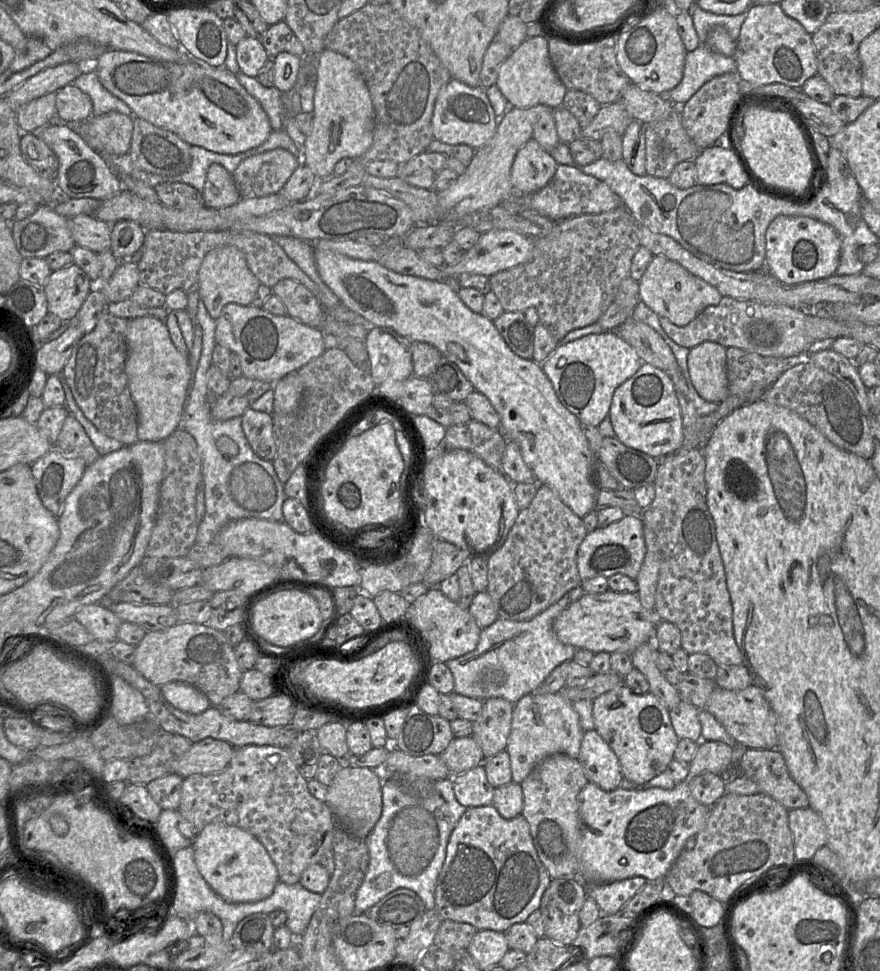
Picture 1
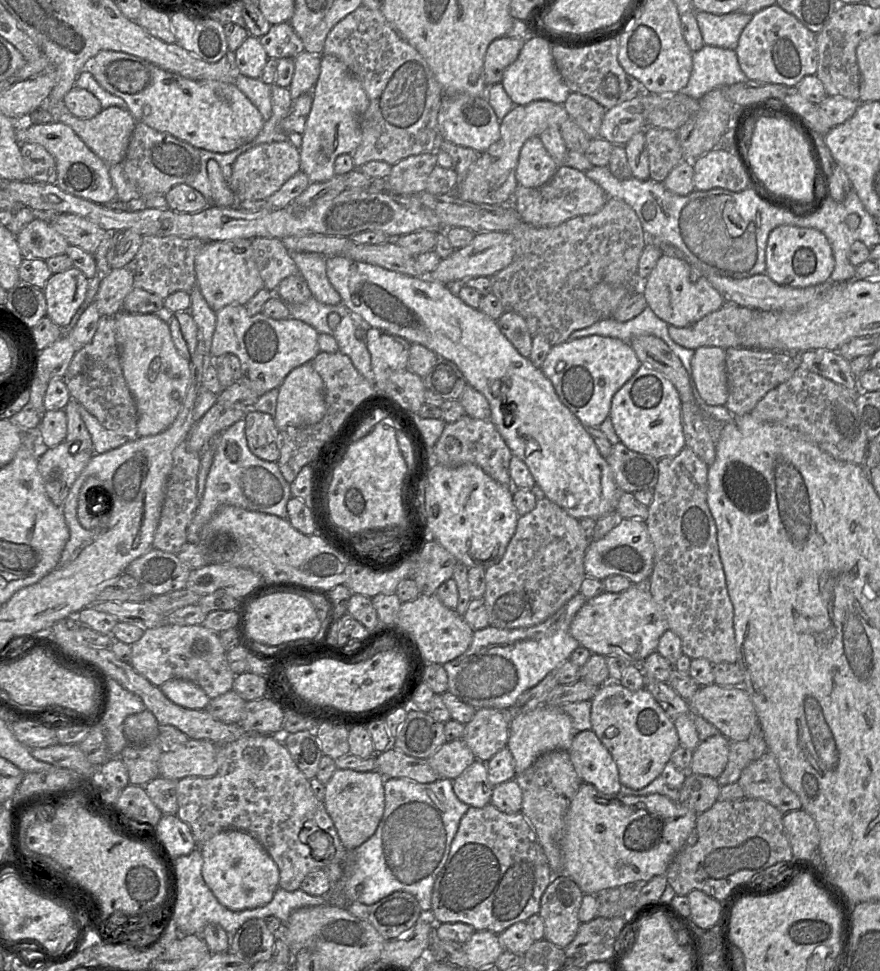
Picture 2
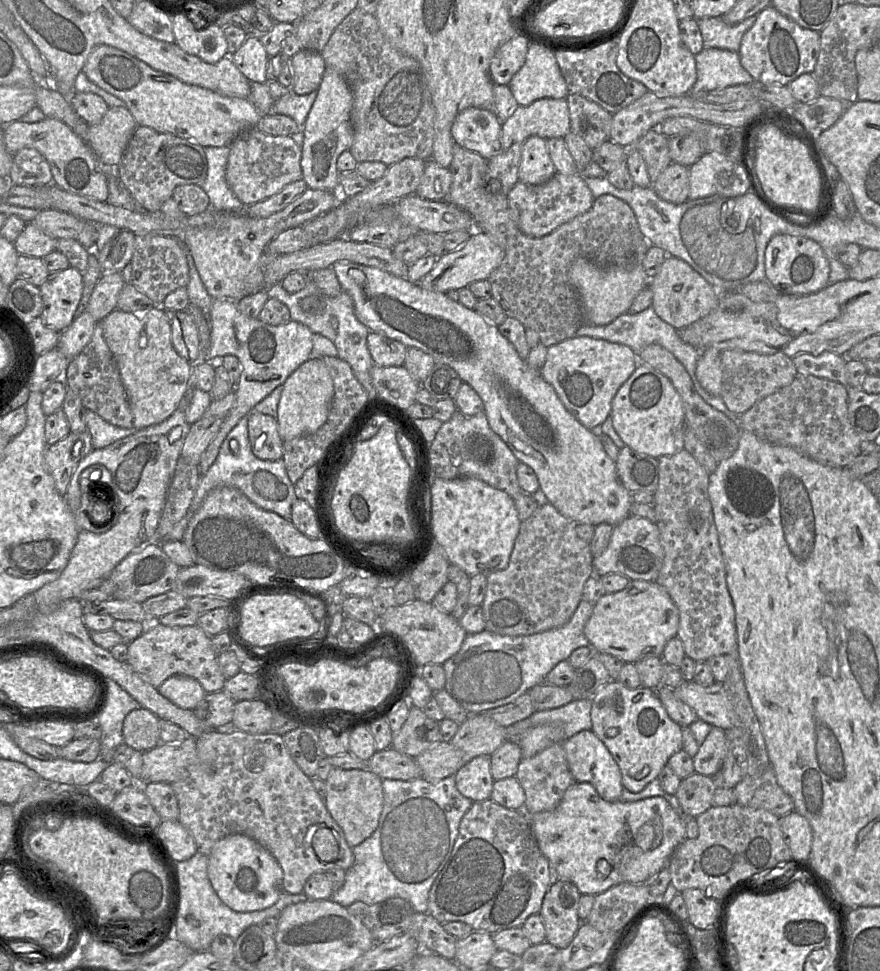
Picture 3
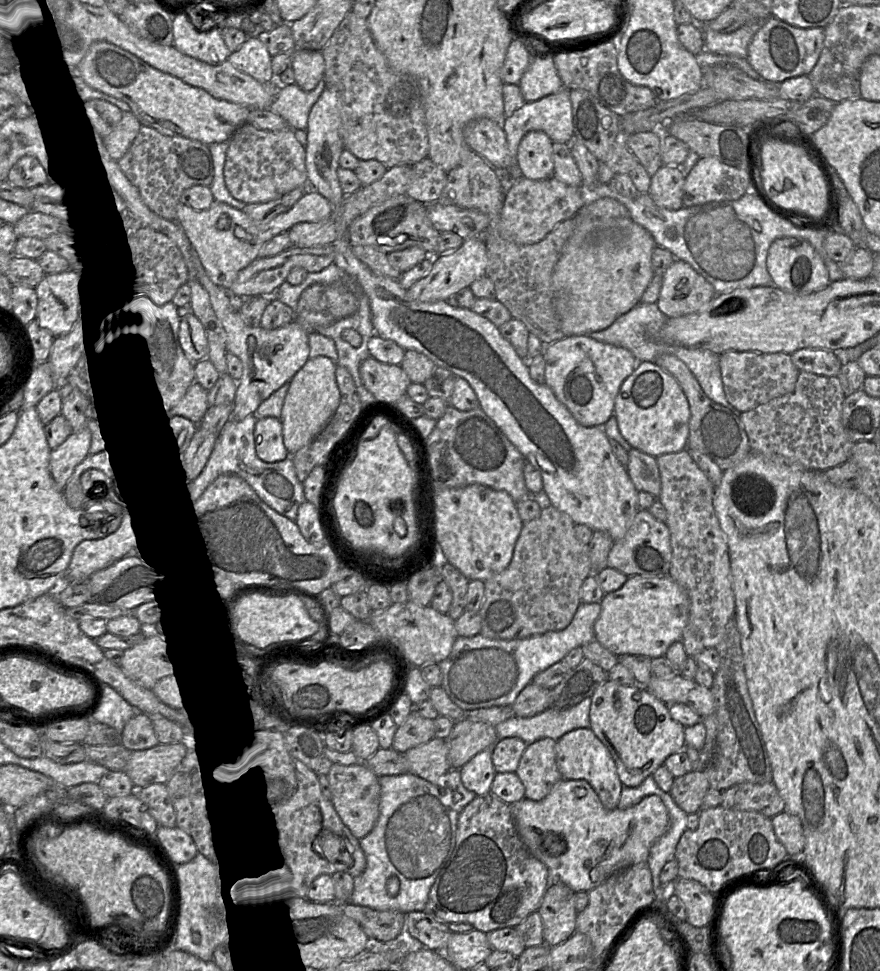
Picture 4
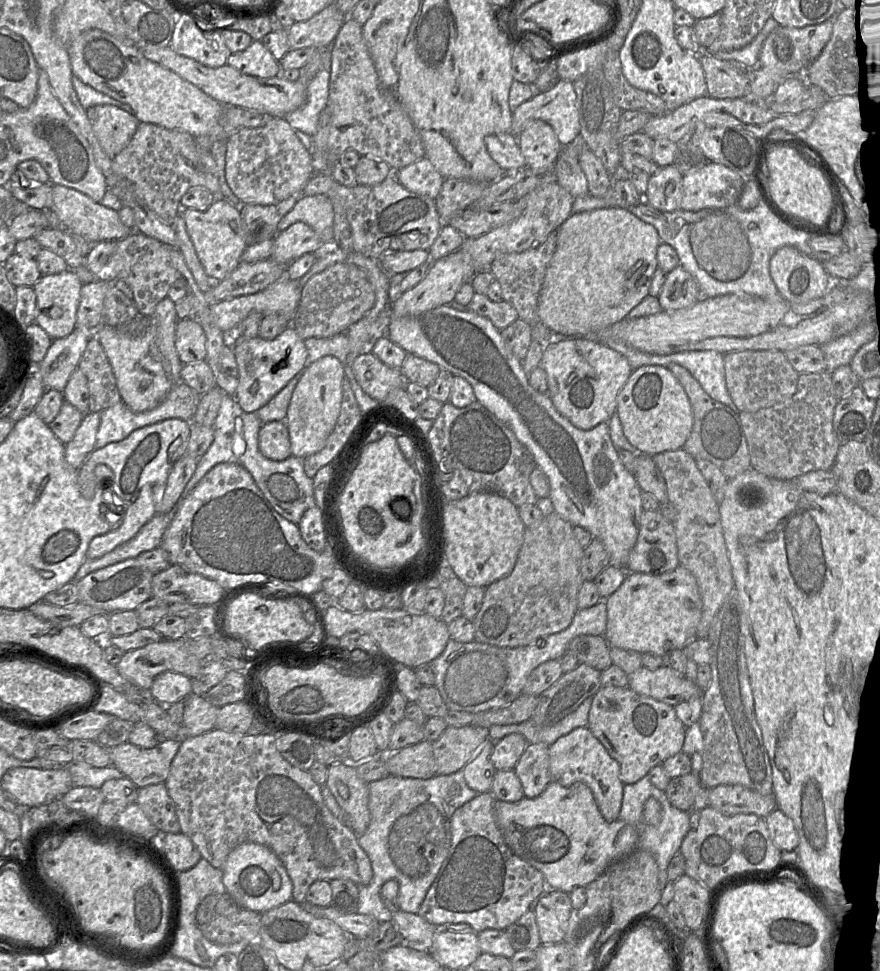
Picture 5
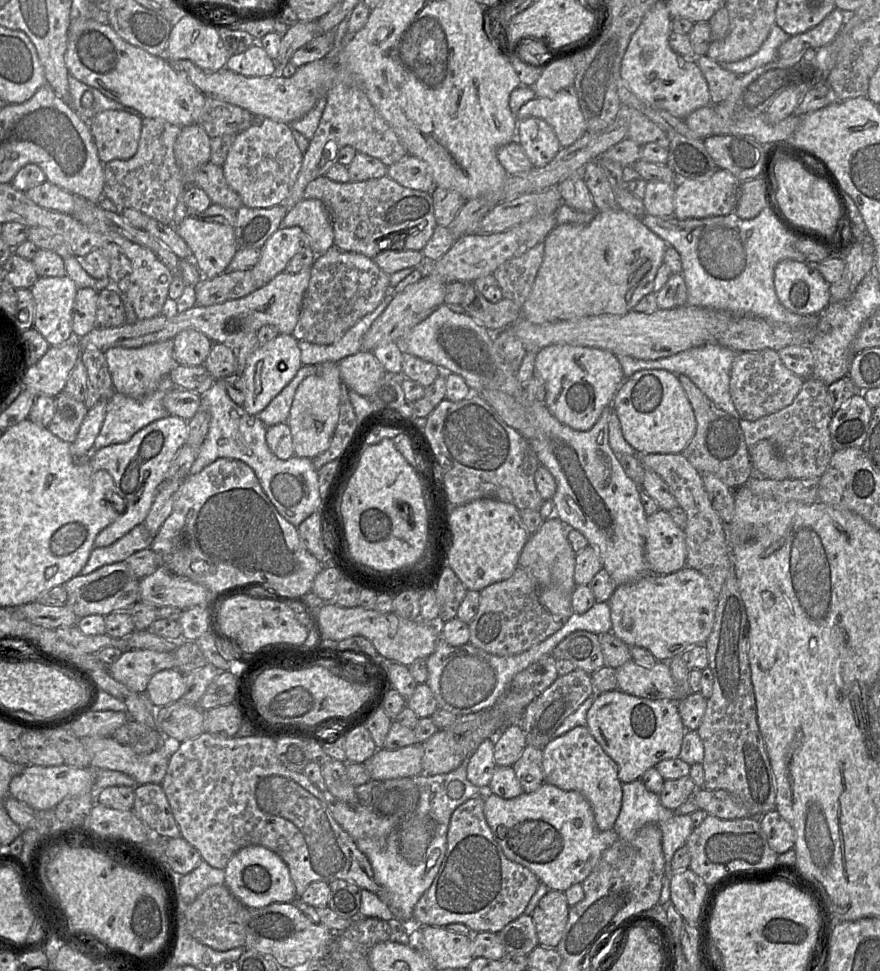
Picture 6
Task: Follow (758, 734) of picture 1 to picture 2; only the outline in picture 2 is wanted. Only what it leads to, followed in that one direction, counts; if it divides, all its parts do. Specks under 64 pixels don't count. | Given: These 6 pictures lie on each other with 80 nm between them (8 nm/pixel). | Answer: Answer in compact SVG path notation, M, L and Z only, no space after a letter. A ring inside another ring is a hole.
M715 683L700 686L688 701L694 715L714 725L729 741L744 741L756 725L760 725L753 702L742 686L720 686Z

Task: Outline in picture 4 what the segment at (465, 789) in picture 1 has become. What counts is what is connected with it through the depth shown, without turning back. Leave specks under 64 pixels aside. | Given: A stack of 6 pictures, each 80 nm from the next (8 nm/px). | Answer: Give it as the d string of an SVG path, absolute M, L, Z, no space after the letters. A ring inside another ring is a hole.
M491 749L477 753L460 769L461 781L466 789L481 796L491 792L496 771L492 763Z

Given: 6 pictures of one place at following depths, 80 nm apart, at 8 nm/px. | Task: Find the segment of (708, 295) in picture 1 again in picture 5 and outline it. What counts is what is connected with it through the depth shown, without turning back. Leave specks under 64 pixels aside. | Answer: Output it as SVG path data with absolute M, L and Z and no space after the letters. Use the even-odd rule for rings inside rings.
M681 264L667 274L658 296L662 311L686 309L701 299L697 281Z

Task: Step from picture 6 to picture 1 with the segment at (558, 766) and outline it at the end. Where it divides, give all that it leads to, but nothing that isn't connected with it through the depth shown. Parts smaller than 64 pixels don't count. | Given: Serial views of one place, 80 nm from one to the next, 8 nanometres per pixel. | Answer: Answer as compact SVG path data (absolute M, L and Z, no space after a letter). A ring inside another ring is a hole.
M595 729L584 732L578 761L590 783L604 791L619 788L624 778L619 760Z

